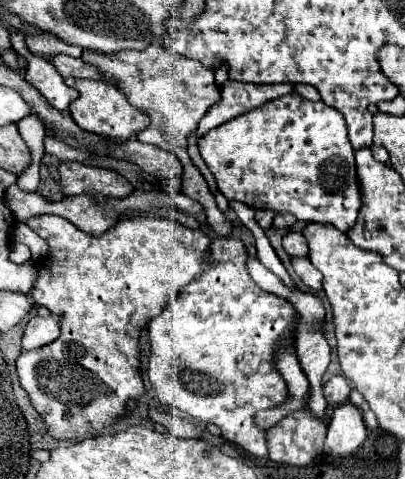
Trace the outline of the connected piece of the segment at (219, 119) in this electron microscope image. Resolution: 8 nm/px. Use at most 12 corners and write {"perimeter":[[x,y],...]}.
{"perimeter":[[228,80],[222,102],[206,112],[196,136],[246,114],[292,84],[250,84]]}

